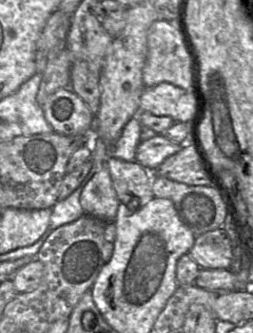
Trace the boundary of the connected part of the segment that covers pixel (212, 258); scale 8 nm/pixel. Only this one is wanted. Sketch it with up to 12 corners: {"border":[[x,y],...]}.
{"border":[[222,227],[197,236],[188,254],[202,269],[229,269]]}

